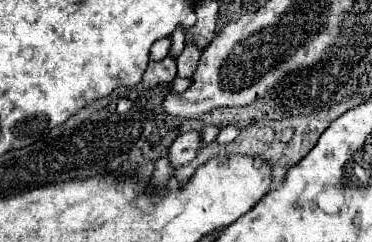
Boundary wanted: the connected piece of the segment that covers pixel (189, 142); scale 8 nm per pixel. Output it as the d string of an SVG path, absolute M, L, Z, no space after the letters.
M199 132L181 134L171 144L171 148L167 152L167 160L173 168L181 168L181 166L185 166L187 162L191 162L195 158L197 148L199 148Z

